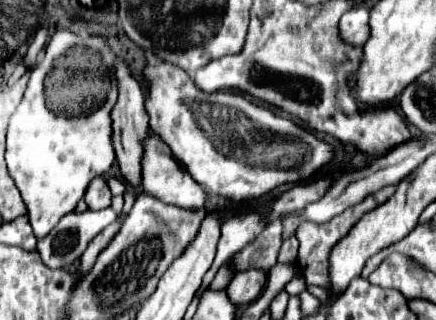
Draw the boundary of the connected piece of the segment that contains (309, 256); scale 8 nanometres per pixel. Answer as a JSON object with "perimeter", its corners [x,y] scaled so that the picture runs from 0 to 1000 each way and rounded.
{"perimeter":[[[890,578],[872,597],[862,597],[858,609],[844,609],[835,628],[798,647],[794,659],[784,659],[780,672],[771,672],[766,684],[757,684],[752,697],[739,703],[716,703],[716,697],[693,697],[693,709],[683,709],[683,753],[688,753],[688,778],[683,778],[683,828],[693,841],[693,859],[702,872],[706,891],[729,891],[739,903],[752,897],[752,797],[757,797],[757,772],[766,772],[766,759],[775,759],[775,747],[784,747],[784,734],[794,734],[794,722],[803,722],[803,709],[812,709],[812,697],[821,697],[821,684],[858,653],[862,641],[881,634],[899,603],[904,603],[904,578]]]}

